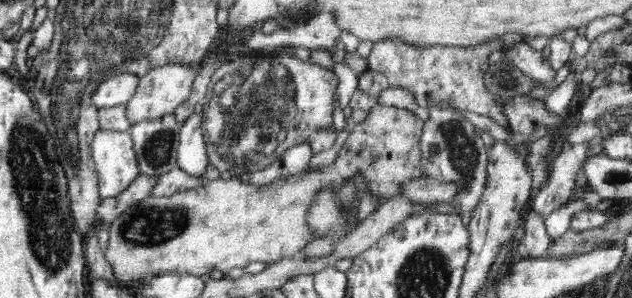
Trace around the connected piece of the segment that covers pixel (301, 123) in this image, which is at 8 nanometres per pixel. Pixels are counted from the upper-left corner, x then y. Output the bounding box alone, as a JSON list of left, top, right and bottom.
[202,51,338,186]

